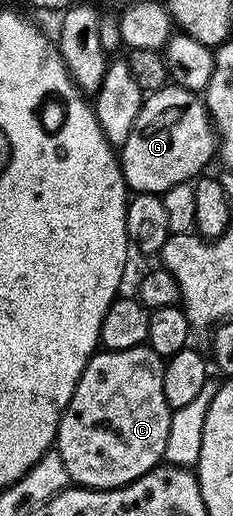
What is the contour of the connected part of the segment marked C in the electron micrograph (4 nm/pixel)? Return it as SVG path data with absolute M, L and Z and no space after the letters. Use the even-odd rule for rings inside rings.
M148 344L131 347L127 351L105 349L104 351L98 351L93 354L93 358L89 360L87 367L81 373L79 383L71 395L71 403L67 403L67 407L61 413L61 422L57 428L55 452L61 457L63 467L66 468L69 480L74 486L86 489L119 489L122 485L129 485L132 481L138 481L144 473L149 473L152 469L162 464L165 456L165 448L167 447L167 431L171 427L171 419L173 418L173 414L167 403L167 395L163 395L164 374L165 361L154 349L150 349Z

